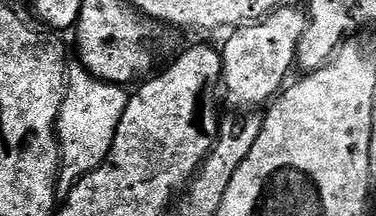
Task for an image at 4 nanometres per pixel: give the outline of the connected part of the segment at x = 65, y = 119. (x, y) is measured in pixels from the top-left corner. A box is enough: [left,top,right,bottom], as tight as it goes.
[56,67,129,197]

